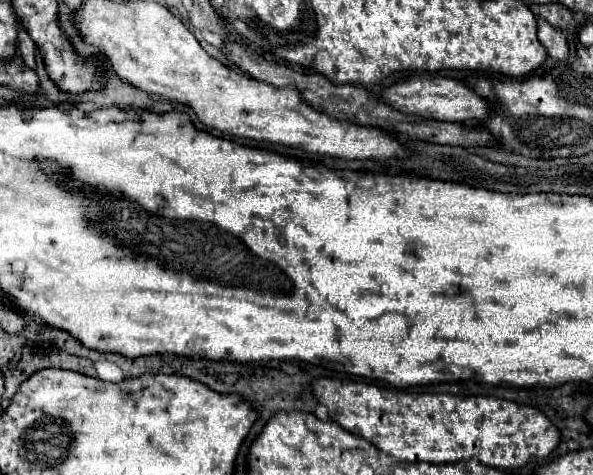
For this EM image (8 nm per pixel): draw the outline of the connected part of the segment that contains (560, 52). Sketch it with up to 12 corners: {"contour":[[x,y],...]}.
{"contour":[[538,19],[538,39],[550,57],[568,59],[564,33]]}

